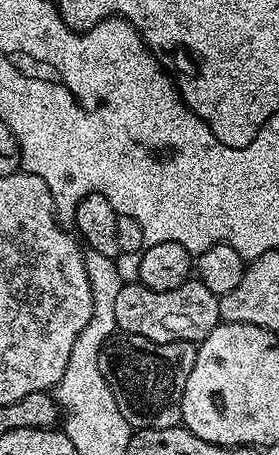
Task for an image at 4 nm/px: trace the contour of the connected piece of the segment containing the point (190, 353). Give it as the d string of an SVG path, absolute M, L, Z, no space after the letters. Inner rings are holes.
M123 333L115 335L100 351L100 371L112 387L112 395L116 395L116 404L124 419L128 419L131 430L163 429L179 424L182 420L182 396L188 383L188 375L192 375L192 367L196 367L198 345L192 341L173 341L172 343L156 343L152 339L144 339L140 335Z

